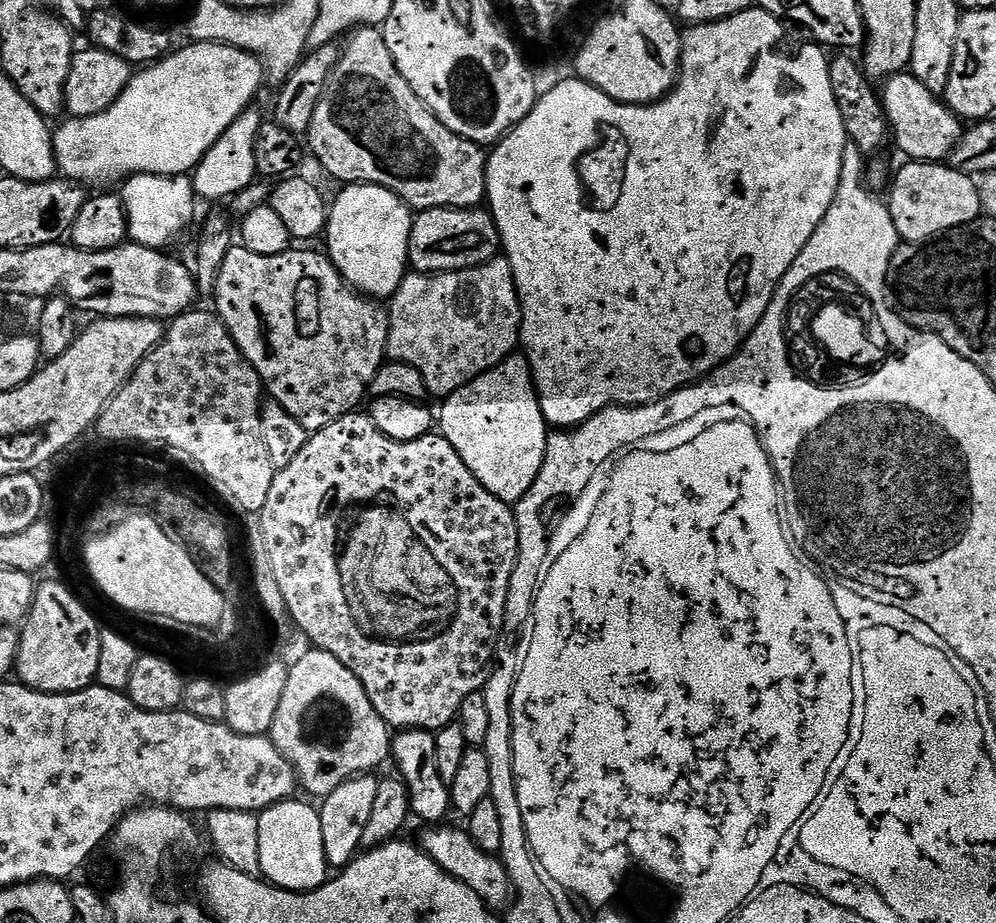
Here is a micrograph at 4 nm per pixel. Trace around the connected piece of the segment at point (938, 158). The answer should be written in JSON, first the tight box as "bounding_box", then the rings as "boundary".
{"bounding_box":[882,70,962,162],"boundary":[[[905,70],[897,76],[887,77],[882,88],[882,99],[884,101],[884,112],[888,115],[888,126],[891,139],[896,139],[896,144],[908,155],[907,159],[912,162],[944,162],[949,159],[952,151],[958,146],[962,135],[962,121],[959,116],[948,108],[941,97],[934,95],[918,78],[914,78],[911,71]]]}

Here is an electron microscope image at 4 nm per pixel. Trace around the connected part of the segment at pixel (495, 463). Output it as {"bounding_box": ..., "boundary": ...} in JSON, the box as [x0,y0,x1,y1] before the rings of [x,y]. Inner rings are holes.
{"bounding_box":[438,354,550,505],"boundary":[[[523,354],[507,356],[498,366],[491,368],[486,374],[475,376],[466,386],[462,386],[454,394],[450,394],[438,408],[438,432],[445,436],[458,450],[458,458],[466,462],[470,474],[482,482],[494,498],[515,505],[534,486],[534,478],[538,478],[538,470],[542,470],[542,462],[546,458],[546,446],[550,435],[550,425],[544,420],[540,409],[540,397],[536,395],[536,385],[532,382],[532,371],[528,358]]]}

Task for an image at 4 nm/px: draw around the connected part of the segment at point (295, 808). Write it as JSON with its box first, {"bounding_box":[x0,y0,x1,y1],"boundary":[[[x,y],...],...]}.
{"bounding_box":[258,798,330,892],"boundary":[[[300,798],[283,800],[281,804],[271,804],[259,813],[258,822],[258,858],[260,859],[260,872],[263,879],[277,888],[284,888],[288,892],[312,892],[320,888],[330,878],[326,846],[322,846],[322,822],[319,811],[315,807],[303,804]]]}

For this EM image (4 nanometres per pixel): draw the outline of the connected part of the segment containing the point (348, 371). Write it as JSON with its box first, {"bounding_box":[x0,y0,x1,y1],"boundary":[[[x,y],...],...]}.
{"bounding_box":[214,246,388,434],"boundary":[[[243,246],[231,248],[226,254],[226,258],[222,261],[222,268],[218,270],[214,311],[226,326],[226,330],[234,338],[238,350],[242,350],[242,354],[250,362],[250,366],[254,366],[254,370],[260,375],[260,380],[264,383],[267,395],[283,406],[291,416],[298,418],[298,422],[302,422],[304,429],[311,434],[330,426],[330,422],[348,415],[349,412],[357,411],[365,403],[364,395],[366,397],[369,395],[374,382],[374,374],[378,374],[380,367],[386,363],[388,314],[383,307],[375,308],[372,305],[375,303],[371,299],[357,294],[351,284],[345,284],[344,279],[340,276],[340,271],[332,265],[327,255],[320,253],[319,256],[316,252],[296,251],[289,250],[282,254],[267,256],[266,254],[254,254],[250,250],[243,248]]]}

